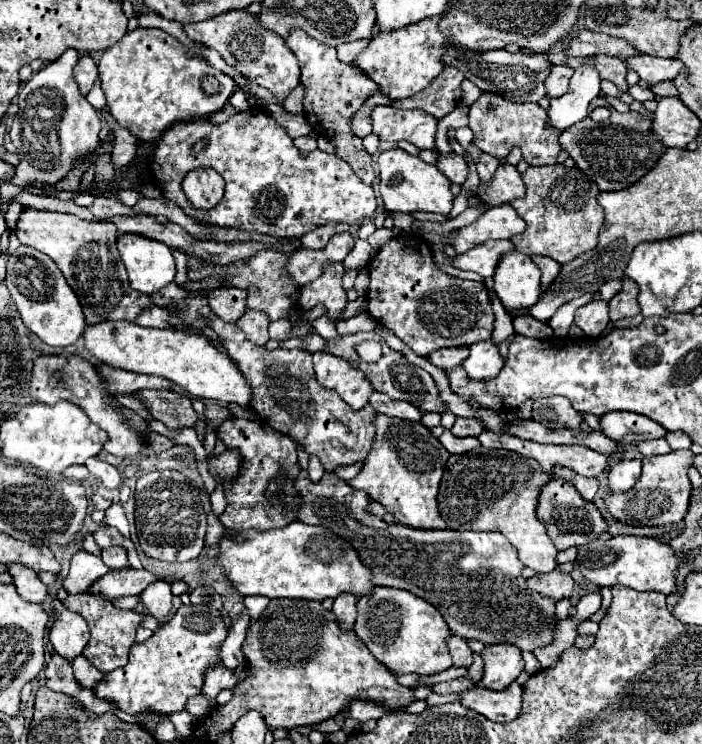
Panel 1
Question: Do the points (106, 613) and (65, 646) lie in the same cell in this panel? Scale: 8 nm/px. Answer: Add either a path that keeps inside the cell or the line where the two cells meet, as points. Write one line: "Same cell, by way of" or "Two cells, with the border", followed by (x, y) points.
Two cells, with the border (63, 602), (68, 610), (79, 614), (88, 623), (90, 639), (82, 655)

